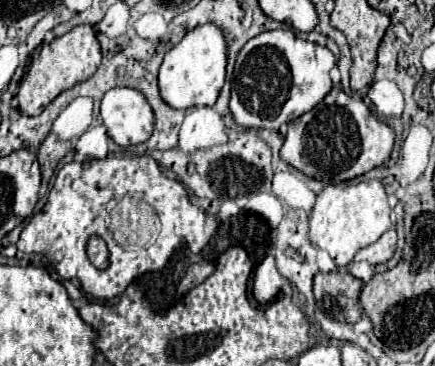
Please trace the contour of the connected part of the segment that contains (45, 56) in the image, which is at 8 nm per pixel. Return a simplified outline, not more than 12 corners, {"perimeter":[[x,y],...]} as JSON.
{"perimeter":[[95,27],[41,47],[19,85],[19,111],[39,115],[101,63]]}

